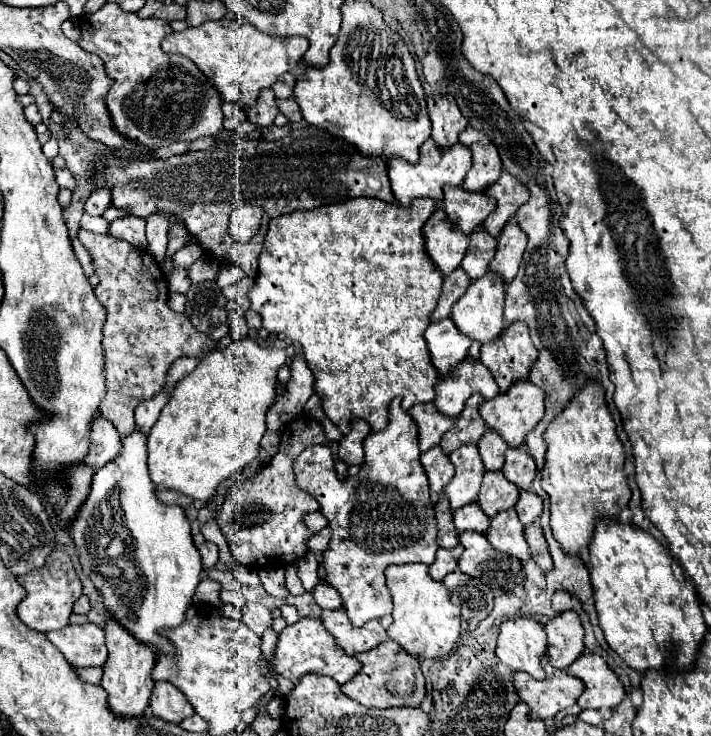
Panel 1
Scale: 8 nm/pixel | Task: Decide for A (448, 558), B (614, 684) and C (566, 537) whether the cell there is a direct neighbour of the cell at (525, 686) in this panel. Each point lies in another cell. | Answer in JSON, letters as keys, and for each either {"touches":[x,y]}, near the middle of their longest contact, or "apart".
{"A":"apart","B":{"touches":[578,679]},"C":"apart"}

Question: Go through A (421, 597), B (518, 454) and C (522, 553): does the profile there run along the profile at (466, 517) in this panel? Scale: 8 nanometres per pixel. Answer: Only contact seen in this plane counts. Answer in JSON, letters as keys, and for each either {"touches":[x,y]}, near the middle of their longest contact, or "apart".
{"A":"apart","B":"apart","C":{"touches":[488,526]}}

